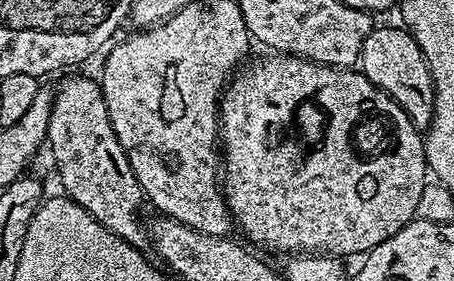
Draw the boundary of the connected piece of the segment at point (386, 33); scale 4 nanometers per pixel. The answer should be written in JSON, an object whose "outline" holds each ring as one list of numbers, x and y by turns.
{"outline":[[374,25,371,36,363,40,359,70,384,92,386,99,397,101,408,121,418,128,425,128,433,120,433,77,419,44,408,30,397,26]]}

